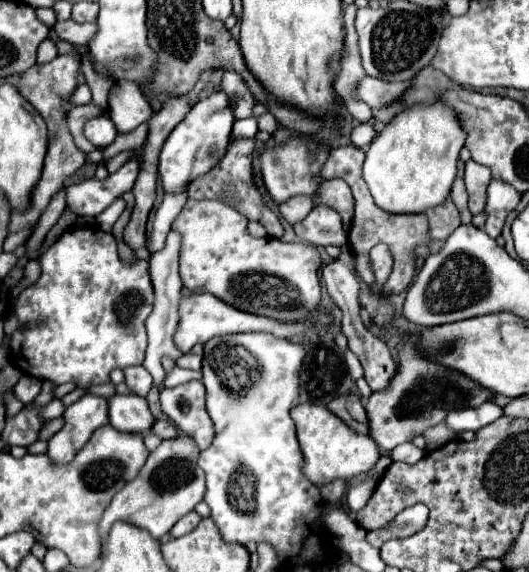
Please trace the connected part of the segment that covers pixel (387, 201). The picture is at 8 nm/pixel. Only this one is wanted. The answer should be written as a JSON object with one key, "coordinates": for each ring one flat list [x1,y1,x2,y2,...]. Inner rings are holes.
{"coordinates":[[435,102,431,106,427,104,415,104,403,112,399,112,385,128,373,138,367,150,367,158,363,164,363,178,369,186,369,192,375,198,375,204,383,208,385,212,395,214,417,214,425,212,431,206,441,204,455,180,457,172,457,160,459,150,465,144,467,132,457,116,457,112,451,106,445,106,443,102]]}

